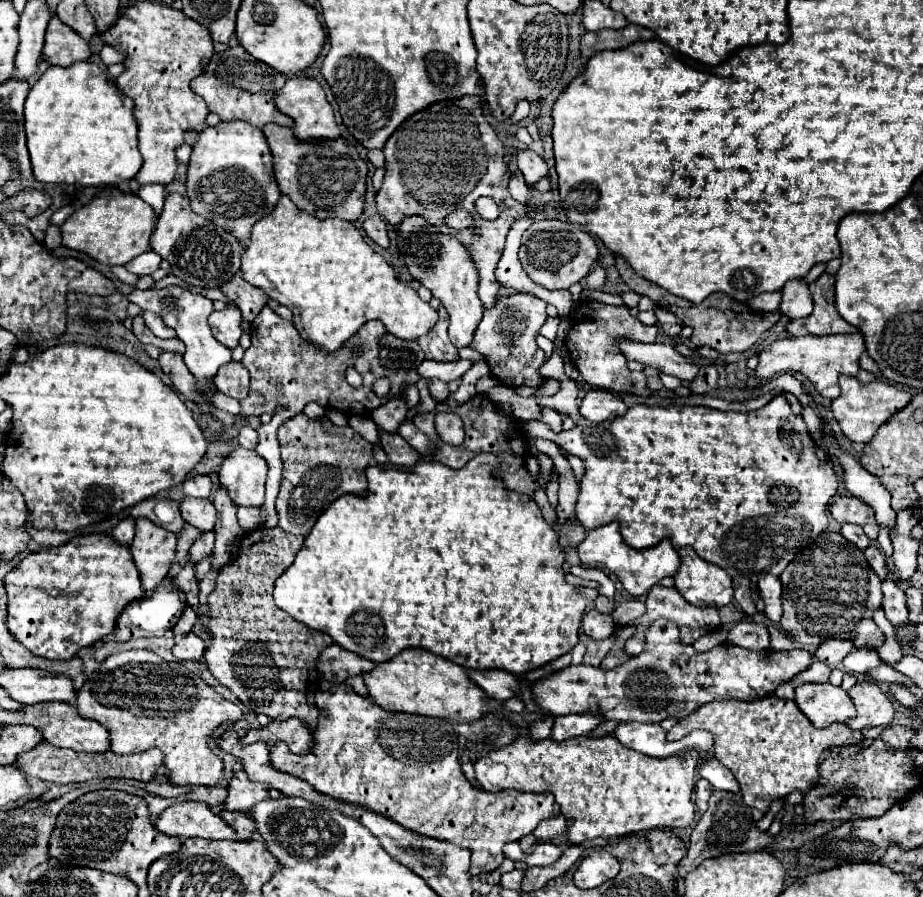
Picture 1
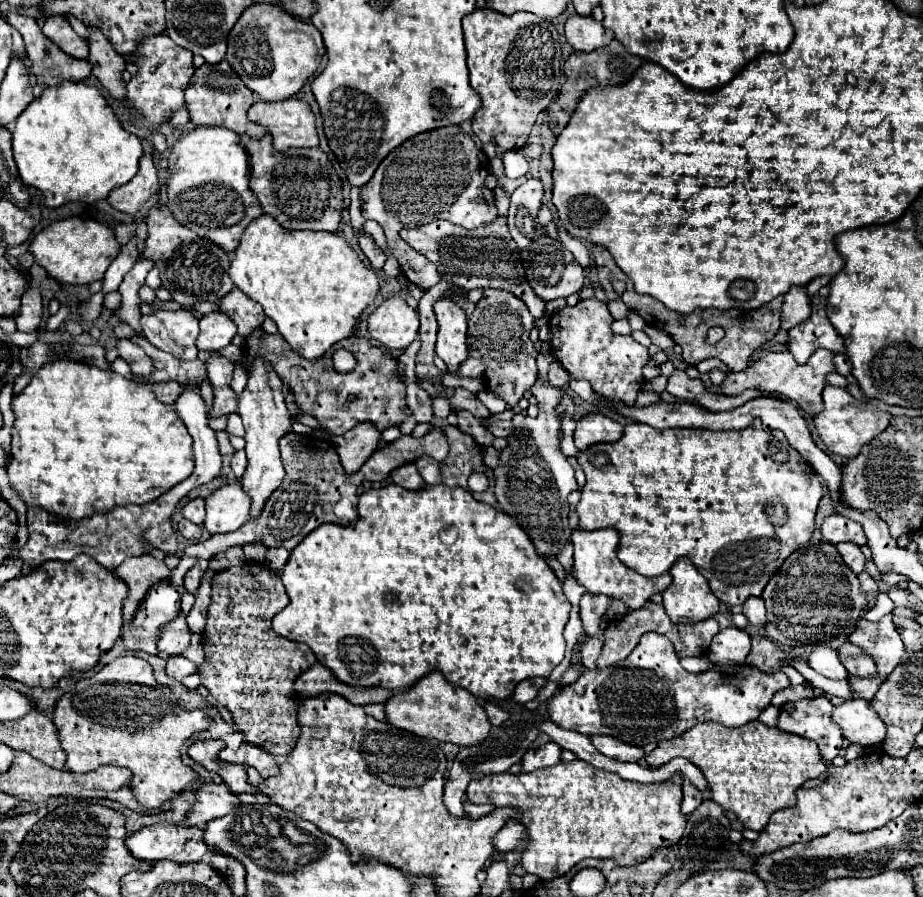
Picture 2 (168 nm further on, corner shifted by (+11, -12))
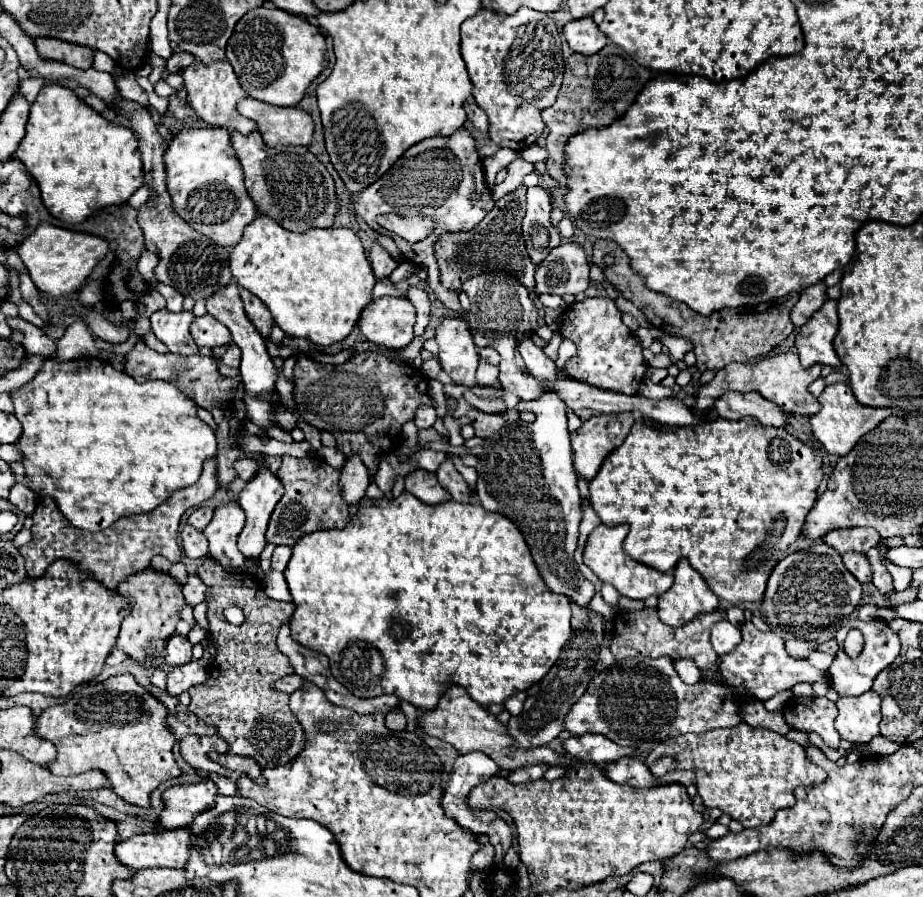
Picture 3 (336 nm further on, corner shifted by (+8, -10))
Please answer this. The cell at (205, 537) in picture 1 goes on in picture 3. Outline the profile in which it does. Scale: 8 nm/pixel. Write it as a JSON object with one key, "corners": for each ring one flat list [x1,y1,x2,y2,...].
{"corners":[[197,573,189,575,189,577,187,577,187,583,183,585,185,601,187,601,189,605,197,605,197,603,201,603,201,601,205,599,205,589,207,589,207,587,203,585,203,581,199,579]]}

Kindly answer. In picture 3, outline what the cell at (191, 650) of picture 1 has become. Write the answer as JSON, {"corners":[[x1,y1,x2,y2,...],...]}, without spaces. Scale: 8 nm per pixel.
{"corners":[[205,659,189,661,185,665,173,667,167,675,167,691,171,695,181,695,193,685,201,685,209,677,209,665]]}

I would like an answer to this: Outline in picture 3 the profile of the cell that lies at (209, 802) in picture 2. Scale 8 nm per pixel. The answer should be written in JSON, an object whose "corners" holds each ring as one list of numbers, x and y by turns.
{"corners":[[211,779,193,783,193,785,175,785,163,793,165,809,159,815,157,823,167,829,187,827,195,815,211,809,217,797,217,785]]}

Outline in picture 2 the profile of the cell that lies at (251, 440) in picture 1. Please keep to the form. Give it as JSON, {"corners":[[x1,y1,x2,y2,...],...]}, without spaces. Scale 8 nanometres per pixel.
{"corners":[[236,451,234,455,232,455,232,471,234,471,234,475,236,477,242,477,242,473,246,471,246,453,244,451]]}

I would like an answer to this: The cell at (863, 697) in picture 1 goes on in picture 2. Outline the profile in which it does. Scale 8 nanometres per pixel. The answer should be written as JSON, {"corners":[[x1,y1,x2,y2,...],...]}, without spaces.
{"corners":[[848,699,846,703,834,707,832,719,836,725,840,725,844,739,850,743,868,747,884,741,886,725,866,699]]}

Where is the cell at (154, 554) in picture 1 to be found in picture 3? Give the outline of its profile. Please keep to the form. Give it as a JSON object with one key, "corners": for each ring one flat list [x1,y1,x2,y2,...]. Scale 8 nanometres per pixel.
{"corners":[[147,567,139,573,129,575,125,581,117,585,117,591,131,601,131,613,123,619,121,633,117,639,117,647,123,649,129,657,137,659,145,667,161,667,163,661,163,641,175,633,175,625,179,621,179,611,185,603,181,585,163,571]]}

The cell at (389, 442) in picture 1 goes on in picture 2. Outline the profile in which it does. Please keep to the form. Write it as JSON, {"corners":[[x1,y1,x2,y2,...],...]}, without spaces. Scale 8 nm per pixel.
{"corners":[[406,463,406,465,398,467,398,469,394,469,390,479,392,479,392,483,396,483,396,485,400,485,404,489,410,489,410,491,418,491,418,489,426,487,426,483,420,477,420,473,418,473,414,463]]}

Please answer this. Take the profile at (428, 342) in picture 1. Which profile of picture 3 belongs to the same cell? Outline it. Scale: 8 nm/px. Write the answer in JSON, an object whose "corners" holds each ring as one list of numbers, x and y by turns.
{"corners":[[519,187,517,191,505,195,495,203,495,207,487,213,487,217,471,231,457,231,457,233,443,233,435,241,435,257,441,271,441,285,453,291,459,291,461,285,471,279,479,277,481,273,493,273,493,271,505,271,511,277,519,279,523,287,529,289,529,293,535,291,535,265,531,263,525,241,521,235,521,221,525,213,525,189]]}

